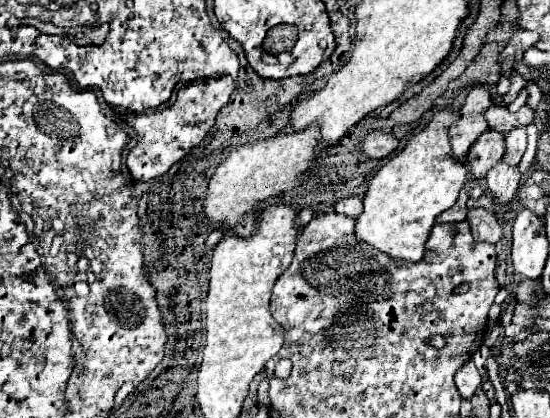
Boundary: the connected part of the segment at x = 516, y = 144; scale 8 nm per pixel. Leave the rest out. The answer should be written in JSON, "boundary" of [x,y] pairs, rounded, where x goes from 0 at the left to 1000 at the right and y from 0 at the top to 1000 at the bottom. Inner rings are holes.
{"boundary":[[[933,304],[922,323],[918,323],[918,342],[922,342],[922,366],[918,366],[918,390],[929,395],[944,395],[955,352],[958,352],[958,304]]]}

